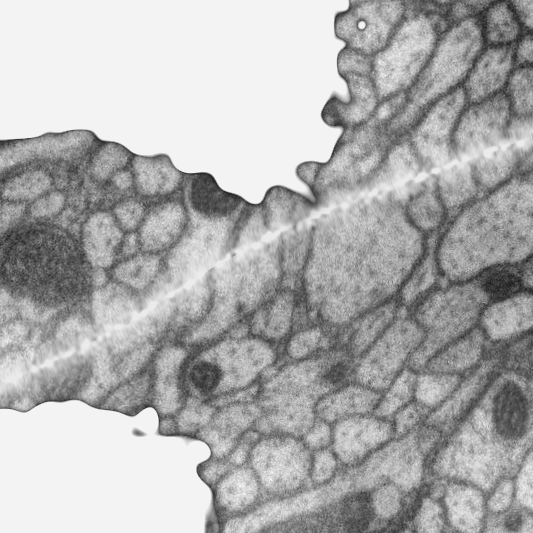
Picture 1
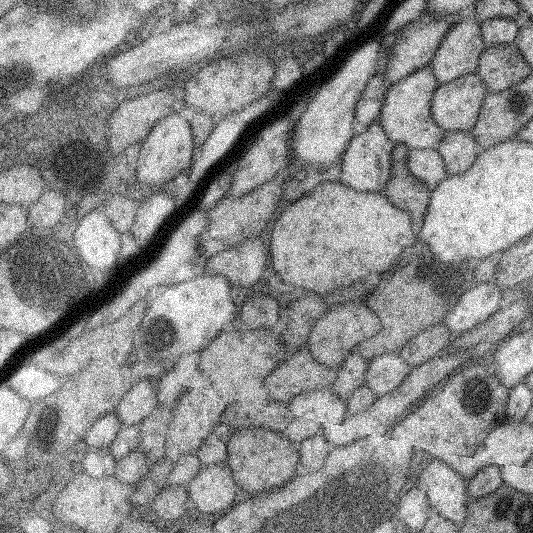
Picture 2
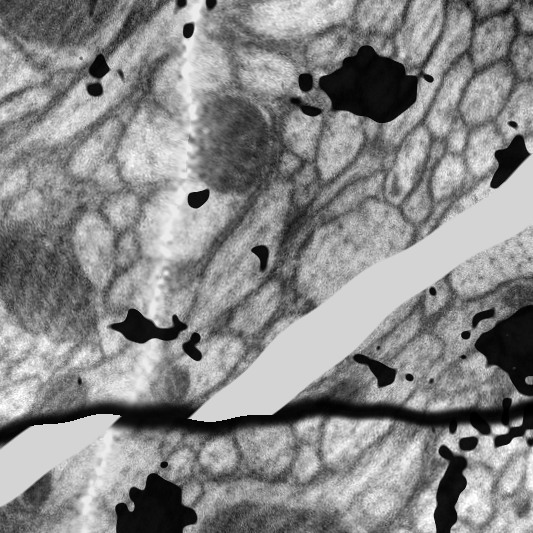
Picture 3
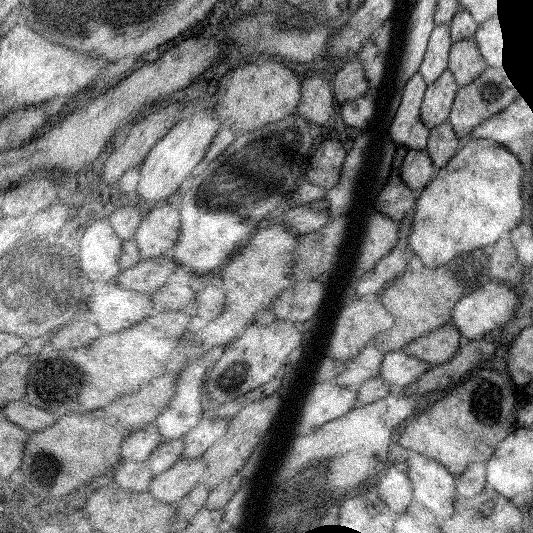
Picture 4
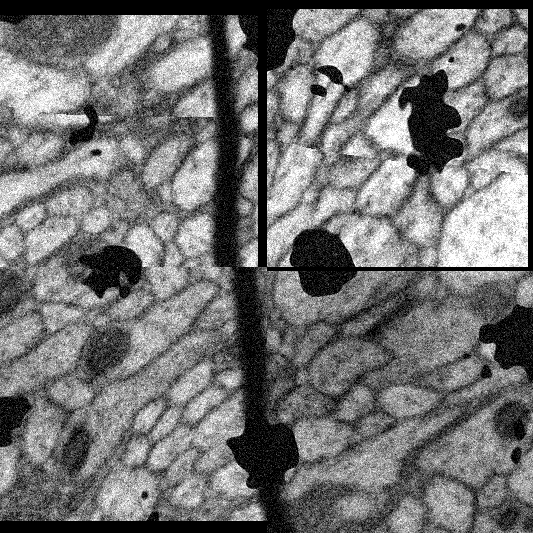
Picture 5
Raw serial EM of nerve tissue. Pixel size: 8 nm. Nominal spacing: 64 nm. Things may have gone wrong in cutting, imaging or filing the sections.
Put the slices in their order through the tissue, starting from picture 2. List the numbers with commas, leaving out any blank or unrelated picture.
2, 5, 4, 1, 3

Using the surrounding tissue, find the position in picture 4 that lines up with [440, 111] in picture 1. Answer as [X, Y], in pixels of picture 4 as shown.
[410, 96]

